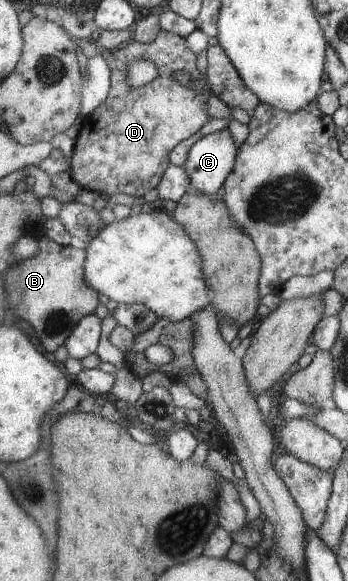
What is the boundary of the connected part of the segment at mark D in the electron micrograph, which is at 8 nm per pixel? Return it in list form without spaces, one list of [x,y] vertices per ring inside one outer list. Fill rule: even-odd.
[[[160,30],[157,37],[146,44],[130,38],[118,48],[107,53],[105,63],[110,69],[110,86],[107,97],[88,116],[80,119],[67,171],[79,189],[93,190],[106,196],[125,194],[134,198],[142,197],[162,180],[164,169],[170,164],[168,162],[169,152],[181,140],[199,133],[200,127],[207,123],[207,105],[205,105],[207,99],[201,95],[205,89],[209,92],[206,75],[201,74],[195,67],[195,55],[186,44],[185,38],[165,30]],[[141,58],[152,61],[156,65],[158,74],[149,83],[133,89],[127,85],[125,70],[131,61]],[[179,70],[189,73],[191,87],[184,87],[171,79],[171,74]]]

